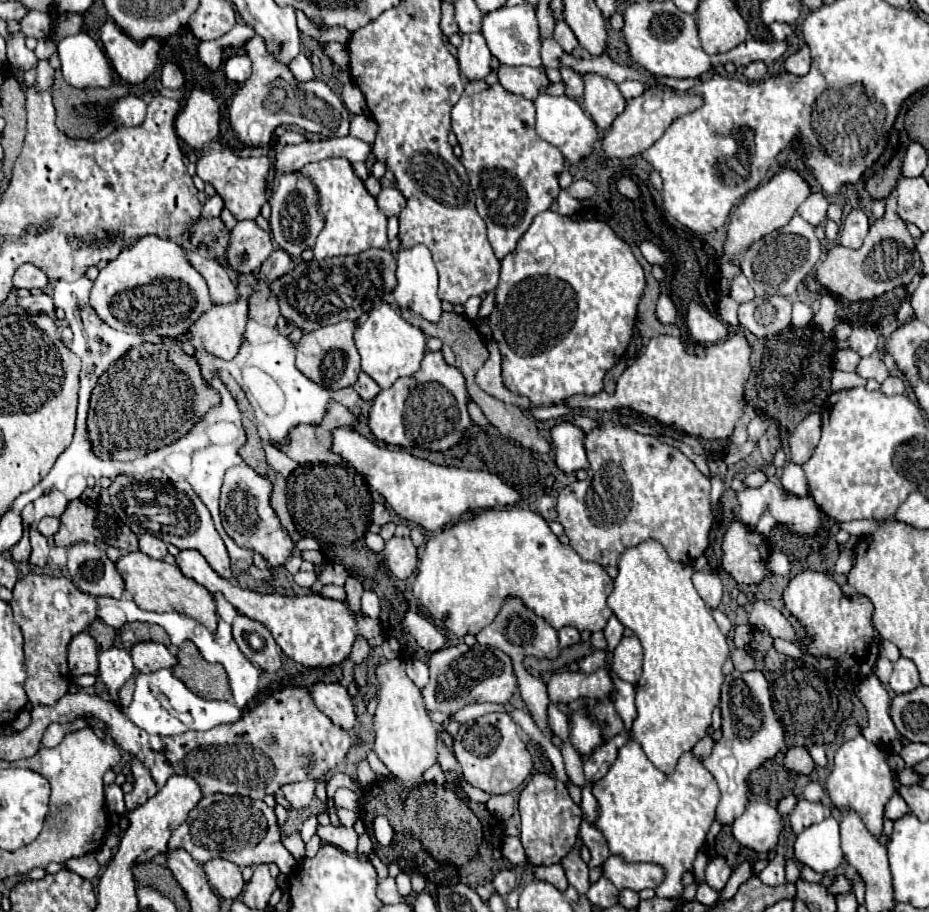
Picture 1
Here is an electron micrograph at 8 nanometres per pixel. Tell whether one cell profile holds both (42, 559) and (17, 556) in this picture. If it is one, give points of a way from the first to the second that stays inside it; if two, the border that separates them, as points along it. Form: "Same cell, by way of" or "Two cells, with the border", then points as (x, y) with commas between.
Two cells, with the border (28, 528), (29, 539), (31, 544), (31, 556), (29, 562)

